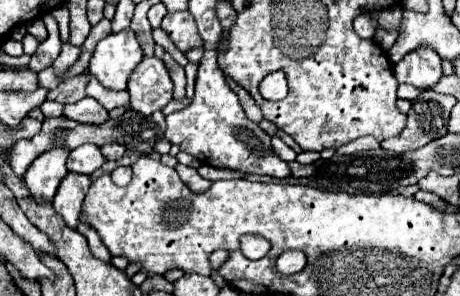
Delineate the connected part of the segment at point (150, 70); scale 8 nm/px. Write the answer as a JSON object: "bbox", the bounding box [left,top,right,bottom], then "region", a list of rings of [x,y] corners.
{"bbox":[128,57,172,115],"region":[[[144,57],[128,81],[132,109],[142,115],[160,111],[172,99],[172,79],[158,57]]]}

